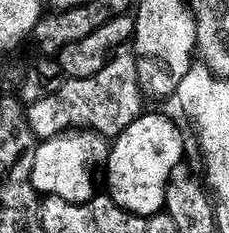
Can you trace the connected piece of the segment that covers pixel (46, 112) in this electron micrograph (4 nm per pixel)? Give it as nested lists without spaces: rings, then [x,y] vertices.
[[[112,54],[97,73],[80,79],[64,78],[56,91],[48,90],[37,101],[26,104],[25,122],[36,140],[51,139],[68,129],[96,131],[104,137],[114,137],[140,114],[141,92],[135,72],[134,54]]]

